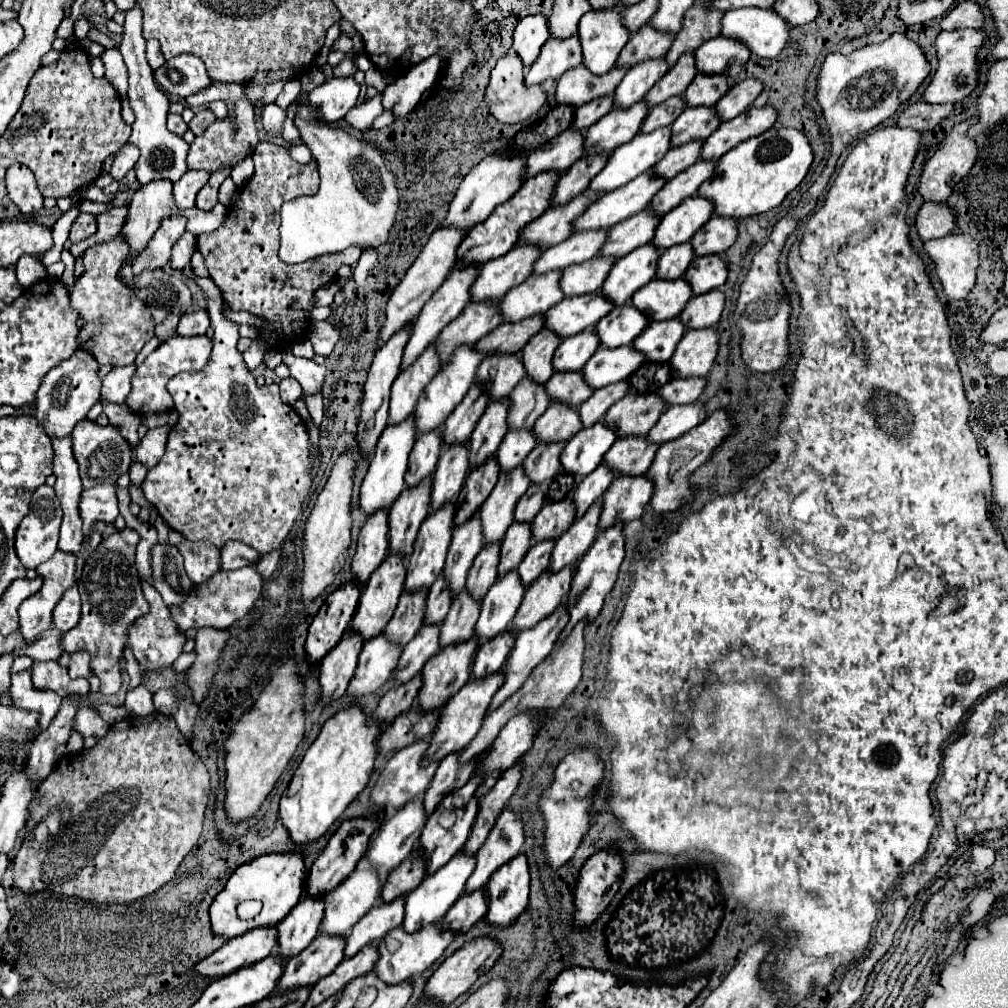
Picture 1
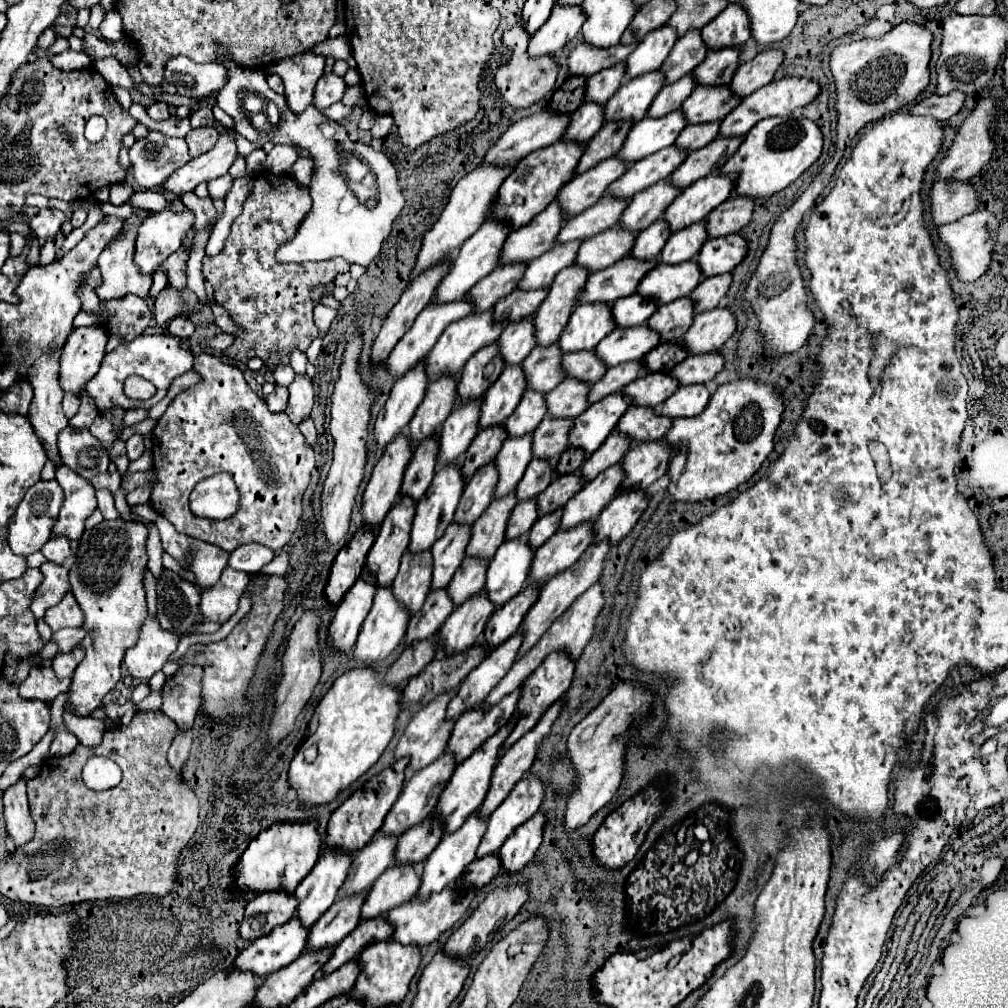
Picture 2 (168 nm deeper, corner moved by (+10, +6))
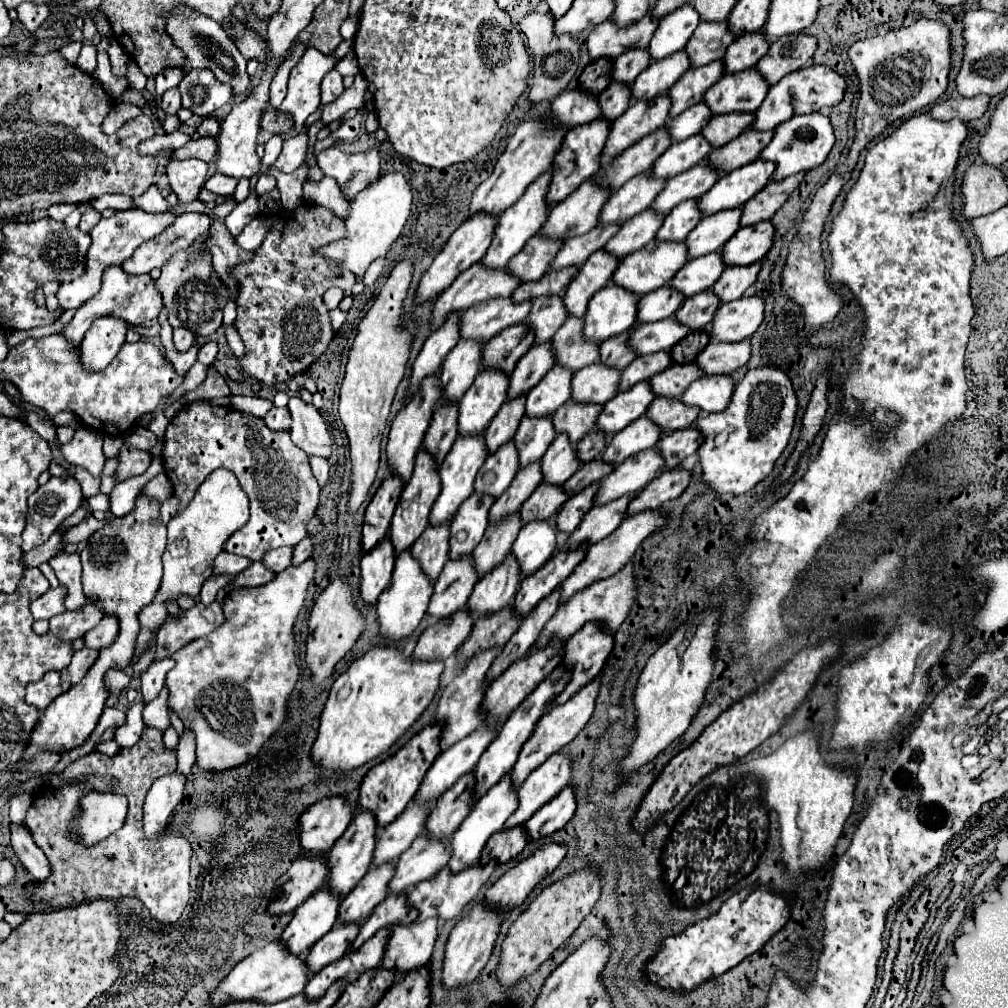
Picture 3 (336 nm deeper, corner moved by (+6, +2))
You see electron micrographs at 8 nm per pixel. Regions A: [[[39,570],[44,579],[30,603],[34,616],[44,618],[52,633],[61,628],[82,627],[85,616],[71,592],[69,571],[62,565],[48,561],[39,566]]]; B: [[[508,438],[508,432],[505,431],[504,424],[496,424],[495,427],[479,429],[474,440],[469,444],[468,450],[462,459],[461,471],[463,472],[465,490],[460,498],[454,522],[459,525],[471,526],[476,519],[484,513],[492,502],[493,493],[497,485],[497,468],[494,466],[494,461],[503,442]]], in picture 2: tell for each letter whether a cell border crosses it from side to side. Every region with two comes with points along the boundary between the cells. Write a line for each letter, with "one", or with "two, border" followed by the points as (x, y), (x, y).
A: two, border (70, 591), (57, 603), (49, 607), (44, 612), (43, 617)
B: two, border (493, 463), (486, 463), (480, 467), (466, 482)

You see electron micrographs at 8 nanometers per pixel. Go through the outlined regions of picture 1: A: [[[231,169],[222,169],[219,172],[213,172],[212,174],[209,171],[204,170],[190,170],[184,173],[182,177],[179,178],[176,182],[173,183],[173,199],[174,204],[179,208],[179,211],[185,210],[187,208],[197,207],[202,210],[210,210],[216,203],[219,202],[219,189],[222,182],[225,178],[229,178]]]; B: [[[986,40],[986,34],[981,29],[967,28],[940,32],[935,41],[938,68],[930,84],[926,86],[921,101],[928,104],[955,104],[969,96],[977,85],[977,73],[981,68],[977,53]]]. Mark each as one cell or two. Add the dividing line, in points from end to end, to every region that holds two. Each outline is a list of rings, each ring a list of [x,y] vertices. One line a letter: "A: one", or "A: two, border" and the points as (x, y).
A: two, border (211, 174), (195, 195), (195, 206)
B: one

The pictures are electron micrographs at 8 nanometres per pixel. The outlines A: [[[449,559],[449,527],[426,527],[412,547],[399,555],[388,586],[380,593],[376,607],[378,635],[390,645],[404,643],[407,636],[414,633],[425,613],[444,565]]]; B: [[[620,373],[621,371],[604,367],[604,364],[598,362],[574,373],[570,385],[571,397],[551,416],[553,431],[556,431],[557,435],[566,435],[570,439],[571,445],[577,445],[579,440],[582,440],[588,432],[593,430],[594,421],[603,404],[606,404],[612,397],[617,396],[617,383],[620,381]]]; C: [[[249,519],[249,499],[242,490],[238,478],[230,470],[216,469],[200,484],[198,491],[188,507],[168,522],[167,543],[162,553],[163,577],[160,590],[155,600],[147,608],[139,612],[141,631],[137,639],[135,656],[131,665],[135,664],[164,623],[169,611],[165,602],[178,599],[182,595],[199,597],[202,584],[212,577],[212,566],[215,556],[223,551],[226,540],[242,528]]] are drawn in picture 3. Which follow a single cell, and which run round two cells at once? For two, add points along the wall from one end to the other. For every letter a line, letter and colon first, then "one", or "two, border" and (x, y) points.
A: two, border (409, 549), (410, 554), (419, 564), (425, 578), (432, 585)
B: two, border (569, 400), (583, 404), (598, 403), (601, 406)
C: one

